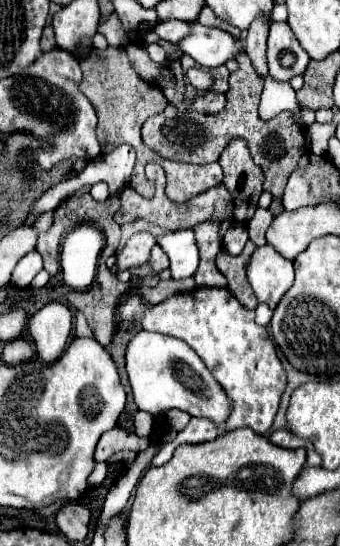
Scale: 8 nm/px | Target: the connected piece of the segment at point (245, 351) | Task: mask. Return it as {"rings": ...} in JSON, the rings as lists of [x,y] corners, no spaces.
{"rings":[[[226,287],[194,289],[184,295],[168,297],[154,307],[148,307],[138,293],[130,293],[126,301],[118,305],[116,319],[118,323],[136,323],[142,329],[182,339],[198,353],[232,403],[224,431],[250,427],[254,433],[264,435],[270,429],[286,387],[286,373],[266,327],[256,325],[254,311],[244,309]]]}

